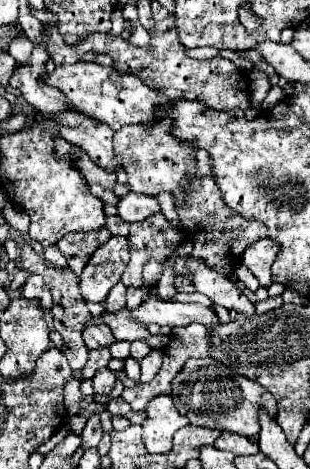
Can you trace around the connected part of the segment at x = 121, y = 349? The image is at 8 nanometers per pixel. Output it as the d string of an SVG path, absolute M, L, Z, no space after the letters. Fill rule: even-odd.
M116 340L114 346L110 346L110 352L114 358L128 358L130 356L130 342Z

